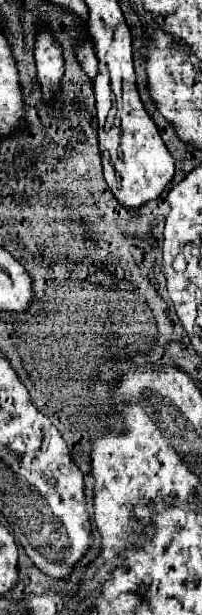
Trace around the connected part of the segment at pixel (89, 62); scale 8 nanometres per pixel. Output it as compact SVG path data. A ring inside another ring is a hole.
M85 43L83 47L77 47L77 57L79 57L85 73L93 79L97 75L97 57L93 53L93 45Z

